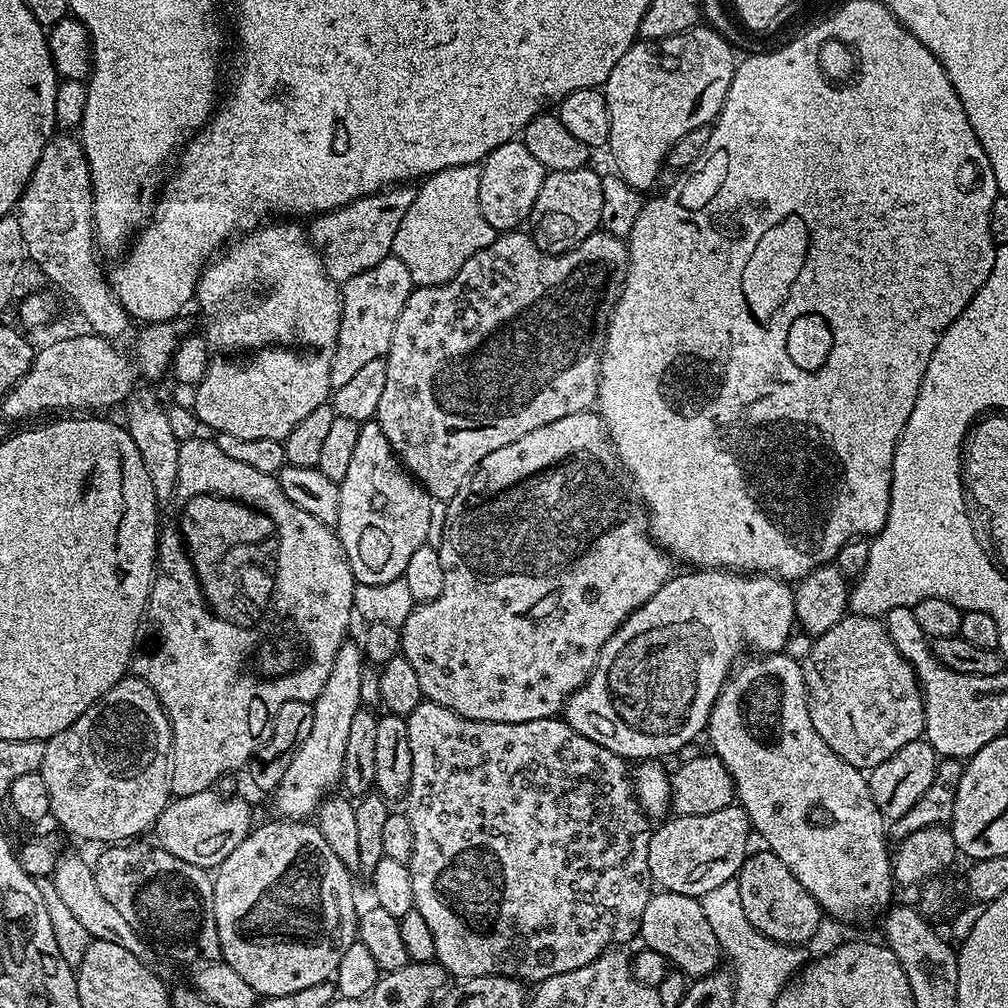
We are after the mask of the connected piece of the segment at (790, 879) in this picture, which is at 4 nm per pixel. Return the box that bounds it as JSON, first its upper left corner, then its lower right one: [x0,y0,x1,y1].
[736,850,822,946]

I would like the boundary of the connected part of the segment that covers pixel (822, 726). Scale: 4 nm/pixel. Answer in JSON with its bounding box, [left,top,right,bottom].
[803,614,924,770]

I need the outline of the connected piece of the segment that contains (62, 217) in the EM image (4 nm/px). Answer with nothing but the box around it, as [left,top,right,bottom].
[14,132,132,340]

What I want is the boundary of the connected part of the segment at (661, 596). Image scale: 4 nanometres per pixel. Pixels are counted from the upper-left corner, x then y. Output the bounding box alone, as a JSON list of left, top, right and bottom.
[562,570,797,762]

